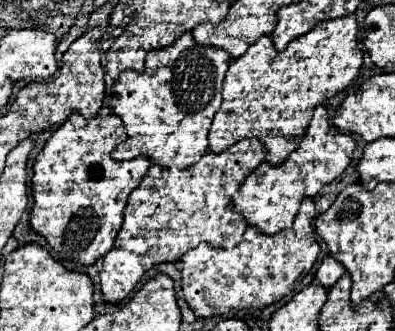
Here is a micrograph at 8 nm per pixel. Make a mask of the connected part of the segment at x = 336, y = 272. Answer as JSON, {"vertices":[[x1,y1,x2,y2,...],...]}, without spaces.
{"vertices":[[325,256,323,262,321,262,321,266,317,268,315,278,317,278,317,282,321,286,331,288,343,276,343,272,345,272,345,268,341,268,341,264,337,264,337,260,333,260,331,256]]}

